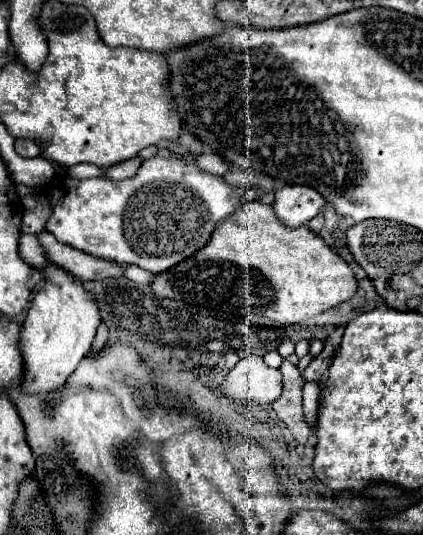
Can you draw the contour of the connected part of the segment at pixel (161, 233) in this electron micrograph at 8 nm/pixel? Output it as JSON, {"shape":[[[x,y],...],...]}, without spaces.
{"shape":[[[151,157],[147,161],[143,161],[139,173],[131,179],[125,179],[125,181],[119,181],[119,183],[113,183],[109,179],[103,179],[103,177],[97,177],[97,179],[83,179],[83,181],[77,181],[77,179],[63,179],[63,181],[57,181],[53,185],[61,185],[61,187],[53,187],[49,189],[49,197],[53,201],[53,215],[51,219],[47,221],[47,231],[53,233],[57,237],[57,241],[63,241],[71,247],[77,247],[79,251],[85,251],[89,255],[95,255],[95,257],[103,257],[103,259],[109,259],[109,261],[117,261],[117,263],[123,263],[123,265],[137,265],[141,269],[147,269],[151,273],[163,273],[163,271],[169,271],[171,267],[179,265],[181,261],[189,259],[191,255],[195,255],[199,249],[203,249],[207,245],[207,241],[211,239],[211,233],[215,231],[215,227],[225,221],[227,217],[231,217],[239,205],[245,205],[249,201],[257,201],[257,199],[263,199],[263,193],[253,189],[253,187],[231,187],[223,181],[223,177],[217,177],[217,175],[211,175],[211,173],[205,173],[201,171],[195,161],[183,161],[181,157]]]}

